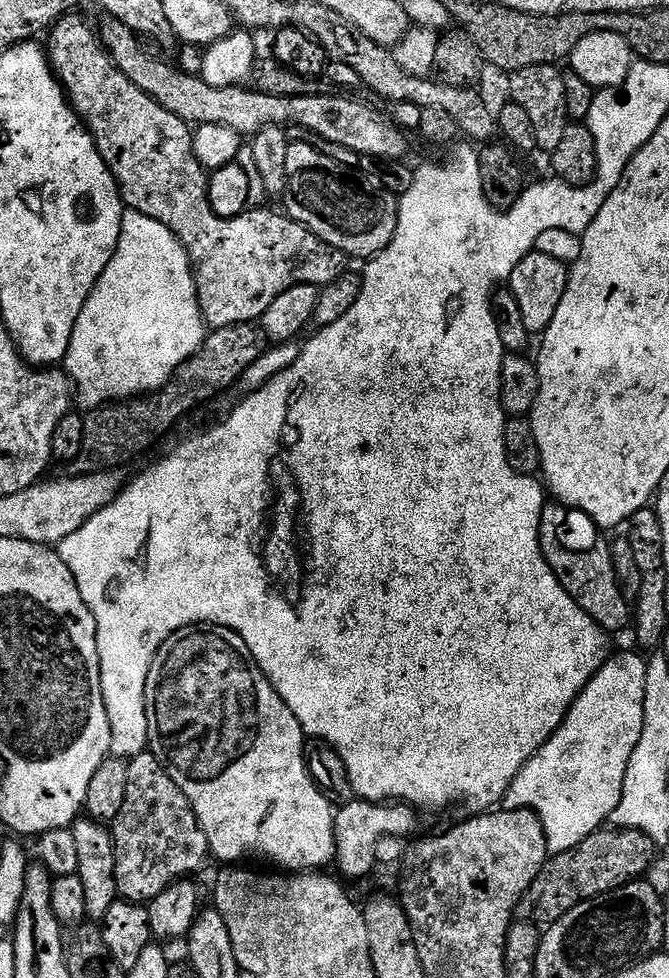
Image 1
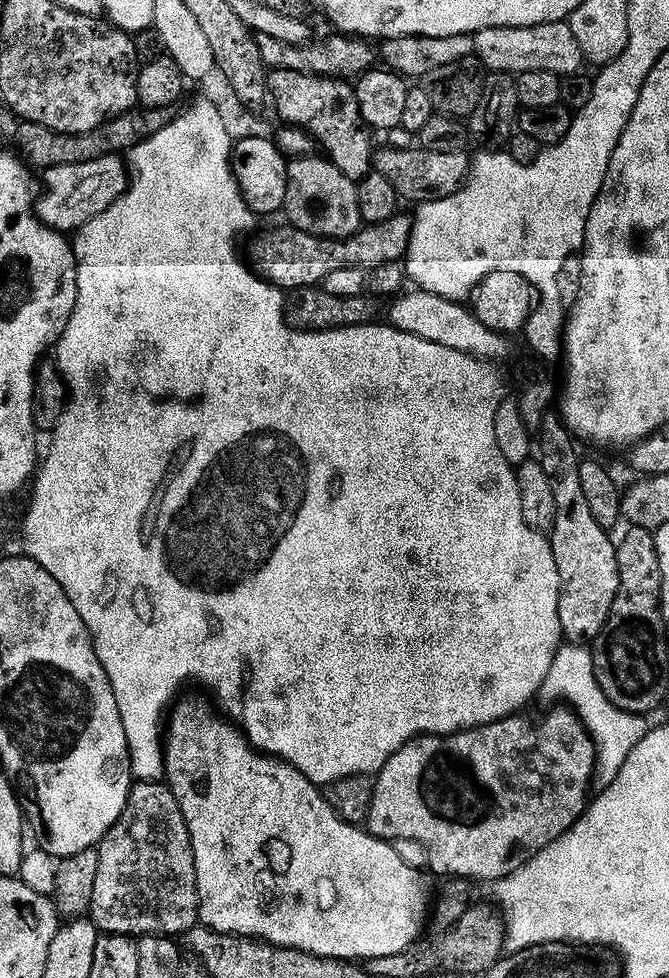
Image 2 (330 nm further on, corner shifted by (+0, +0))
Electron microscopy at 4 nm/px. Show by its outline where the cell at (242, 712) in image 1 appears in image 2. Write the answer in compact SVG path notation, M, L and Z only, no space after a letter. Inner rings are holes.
M183 696L175 701L166 720L164 774L166 783L182 810L182 818L186 818L186 826L190 830L192 849L196 855L196 889L200 895L200 920L216 932L225 932L231 936L250 936L253 940L262 940L276 948L293 948L295 952L326 956L330 960L367 962L374 958L405 952L417 943L421 939L420 931L424 928L424 915L427 912L429 915L430 912L428 888L420 877L423 876L421 869L406 866L406 862L398 858L395 847L389 841L380 840L363 827L339 820L334 810L330 810L330 806L324 801L324 793L317 785L311 784L298 769L284 760L257 752L239 727L221 715L211 703L208 705L200 696Z

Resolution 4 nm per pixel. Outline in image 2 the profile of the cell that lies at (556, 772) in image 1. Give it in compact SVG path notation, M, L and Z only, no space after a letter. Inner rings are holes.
M565 643L554 658L554 666L550 666L550 674L546 678L542 689L542 700L548 706L563 702L571 708L584 724L584 729L592 736L596 743L596 774L594 788L602 793L618 778L626 758L634 751L634 746L642 742L642 738L650 730L650 724L644 716L635 716L633 712L623 712L602 694L602 686L598 686L594 674L594 658L592 648L579 644Z

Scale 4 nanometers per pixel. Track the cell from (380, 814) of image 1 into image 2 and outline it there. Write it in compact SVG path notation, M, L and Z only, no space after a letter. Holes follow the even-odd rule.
M567 706L553 707L541 720L531 720L528 714L517 714L507 716L505 720L500 720L496 724L470 728L467 732L456 732L453 736L417 736L415 740L402 746L402 750L398 750L398 754L394 754L390 762L386 762L386 766L375 777L374 802L370 806L366 828L380 840L422 842L422 846L426 846L428 851L431 871L436 871L440 876L448 876L444 878L459 878L465 882L473 882L472 880L499 882L515 874L535 853L546 850L548 844L566 835L580 821L580 817L590 804L588 791L590 793L593 791L595 774L596 743L584 729L580 717Z

